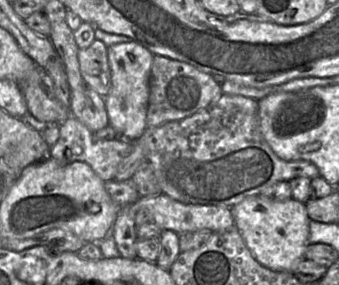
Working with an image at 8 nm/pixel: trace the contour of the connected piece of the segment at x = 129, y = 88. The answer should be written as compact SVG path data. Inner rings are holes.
M130 41L107 47L111 89L105 97L109 125L120 138L136 141L147 128L149 86L154 55L141 44Z

